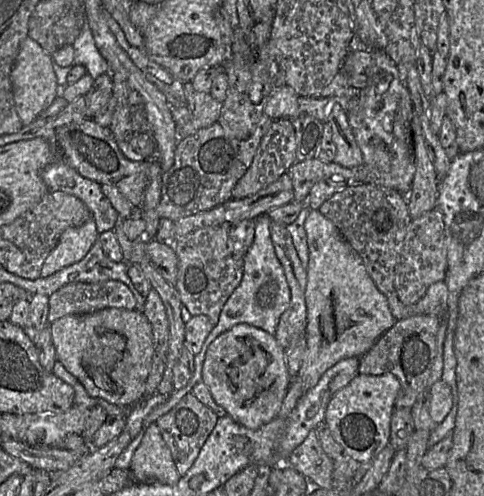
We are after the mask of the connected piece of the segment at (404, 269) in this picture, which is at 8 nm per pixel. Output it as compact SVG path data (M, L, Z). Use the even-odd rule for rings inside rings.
M438 209L412 219L403 241L395 268L394 287L399 299L406 305L416 303L433 283L444 281L447 271L443 215Z

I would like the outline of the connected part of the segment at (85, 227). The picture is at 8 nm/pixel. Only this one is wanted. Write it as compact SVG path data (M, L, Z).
M91 217L78 227L65 230L56 247L46 258L41 277L48 277L59 270L81 261L98 240L96 223Z

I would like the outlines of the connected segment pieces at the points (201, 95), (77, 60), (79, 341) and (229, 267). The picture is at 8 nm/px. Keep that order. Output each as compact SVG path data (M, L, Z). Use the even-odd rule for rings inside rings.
M190 81L184 82L183 88L191 120L180 129L179 140L218 122L223 107L209 93L196 91Z
M88 25L83 27L80 35L73 43L73 48L73 66L84 66L87 75L91 76L93 79L102 74L109 73L109 64L99 52Z
M106 308L88 314L67 315L49 327L57 360L81 382L90 396L118 406L133 406L145 397L154 344L152 326L141 310Z
M227 222L203 227L174 240L172 246L178 257L175 286L190 316L205 315L217 323L224 304L242 280L243 257L234 256L228 245L231 227Z

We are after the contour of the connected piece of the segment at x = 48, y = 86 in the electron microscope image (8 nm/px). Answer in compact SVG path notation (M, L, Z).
M26 37L20 45L14 67L11 72L13 96L16 111L24 126L38 119L60 93L55 64L51 54L47 53L35 40Z

